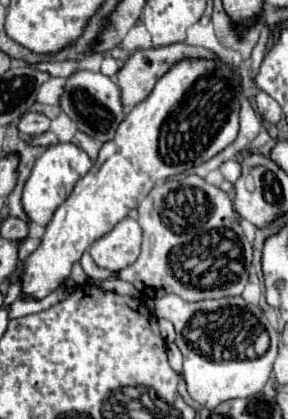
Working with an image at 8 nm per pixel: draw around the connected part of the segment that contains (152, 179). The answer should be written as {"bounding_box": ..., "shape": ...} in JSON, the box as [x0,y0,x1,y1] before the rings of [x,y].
{"bounding_box":[22,57,240,299],"shape":[[[220,57],[182,59],[174,63],[158,79],[152,93],[124,117],[114,139],[102,145],[92,169],[56,209],[52,221],[46,225],[40,247],[26,261],[22,293],[42,299],[58,289],[92,241],[108,233],[130,209],[136,209],[158,179],[168,179],[202,165],[228,147],[238,135],[240,91],[240,77]]]}

